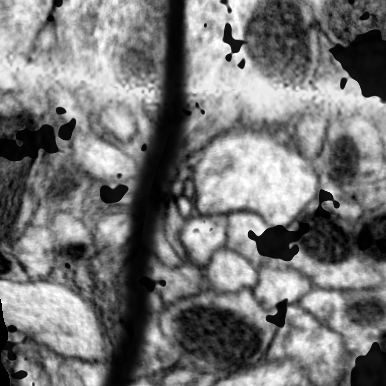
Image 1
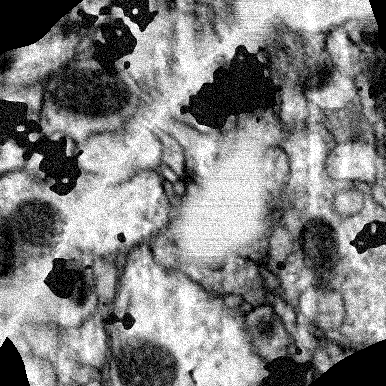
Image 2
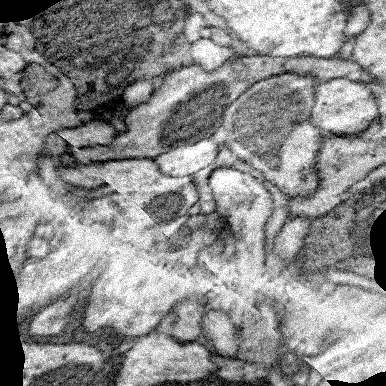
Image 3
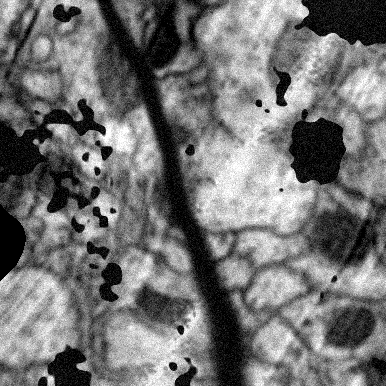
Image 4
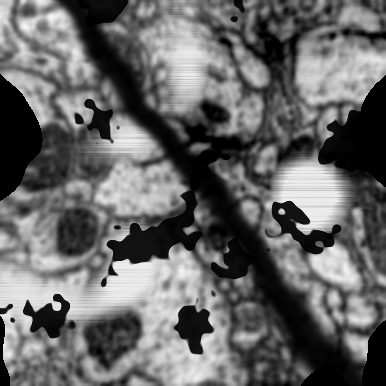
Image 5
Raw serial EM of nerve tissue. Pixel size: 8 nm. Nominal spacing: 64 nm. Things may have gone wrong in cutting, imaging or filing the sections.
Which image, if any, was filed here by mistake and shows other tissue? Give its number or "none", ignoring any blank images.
3

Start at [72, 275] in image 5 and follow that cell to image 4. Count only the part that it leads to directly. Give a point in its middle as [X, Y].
[363, 87]

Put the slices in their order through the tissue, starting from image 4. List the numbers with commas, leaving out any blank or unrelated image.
4, 1, 2, 5

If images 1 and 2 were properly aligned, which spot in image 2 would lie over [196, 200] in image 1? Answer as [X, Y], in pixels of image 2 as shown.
[160, 181]

